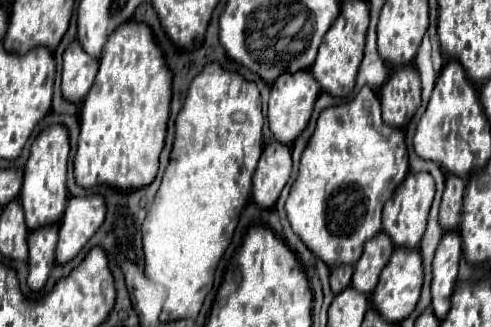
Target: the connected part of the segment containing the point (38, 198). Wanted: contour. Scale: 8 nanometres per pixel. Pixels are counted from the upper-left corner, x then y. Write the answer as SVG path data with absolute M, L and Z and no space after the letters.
M62 124L48 126L32 142L30 158L24 168L24 184L20 192L26 226L30 226L30 230L36 230L38 226L58 224L62 220L62 210L66 208L68 202L68 188L66 188L68 154L70 154L70 138L68 138L68 130Z

